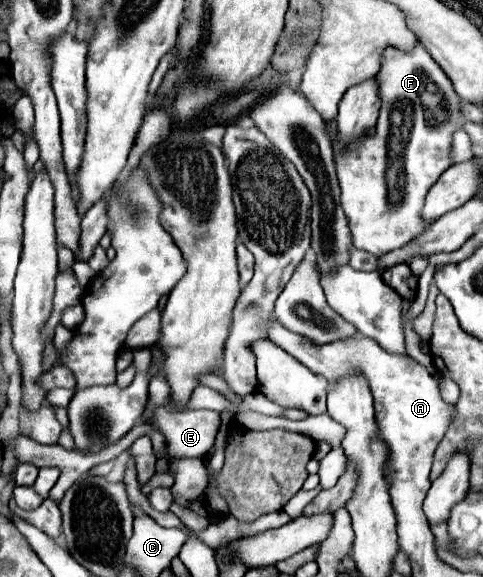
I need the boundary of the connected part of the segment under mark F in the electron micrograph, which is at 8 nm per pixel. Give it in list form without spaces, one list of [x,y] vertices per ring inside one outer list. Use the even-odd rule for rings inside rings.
[[[416,44],[408,52],[384,50],[384,62],[380,62],[376,82],[382,100],[376,132],[350,144],[348,150],[338,156],[336,172],[342,190],[342,208],[348,218],[354,246],[370,254],[386,254],[406,246],[428,226],[428,222],[422,220],[420,210],[428,188],[448,166],[452,166],[452,134],[462,128],[464,116],[460,112],[460,96],[454,92],[452,82],[422,44]],[[392,160],[400,160],[396,172],[402,176],[400,186],[404,186],[398,202],[390,200],[388,188],[392,186],[388,182]]]

